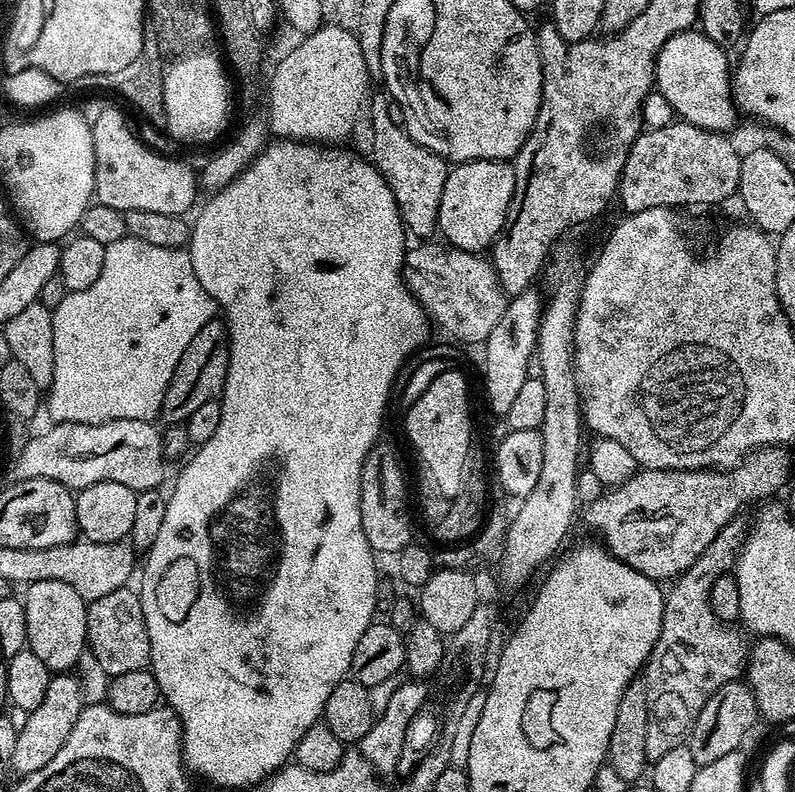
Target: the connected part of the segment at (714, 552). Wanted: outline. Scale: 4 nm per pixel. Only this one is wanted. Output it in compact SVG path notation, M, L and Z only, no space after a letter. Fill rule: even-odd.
M737 518L722 526L714 542L702 550L700 557L685 572L671 581L672 589L667 589L662 630L642 669L649 761L655 762L662 754L685 743L698 714L702 714L702 706L706 706L708 699L723 684L737 679L745 667L750 651L749 641L744 641L745 633L731 623L721 622L710 610L710 586L735 567L736 557L740 555L740 545L746 535L746 524L742 521Z

